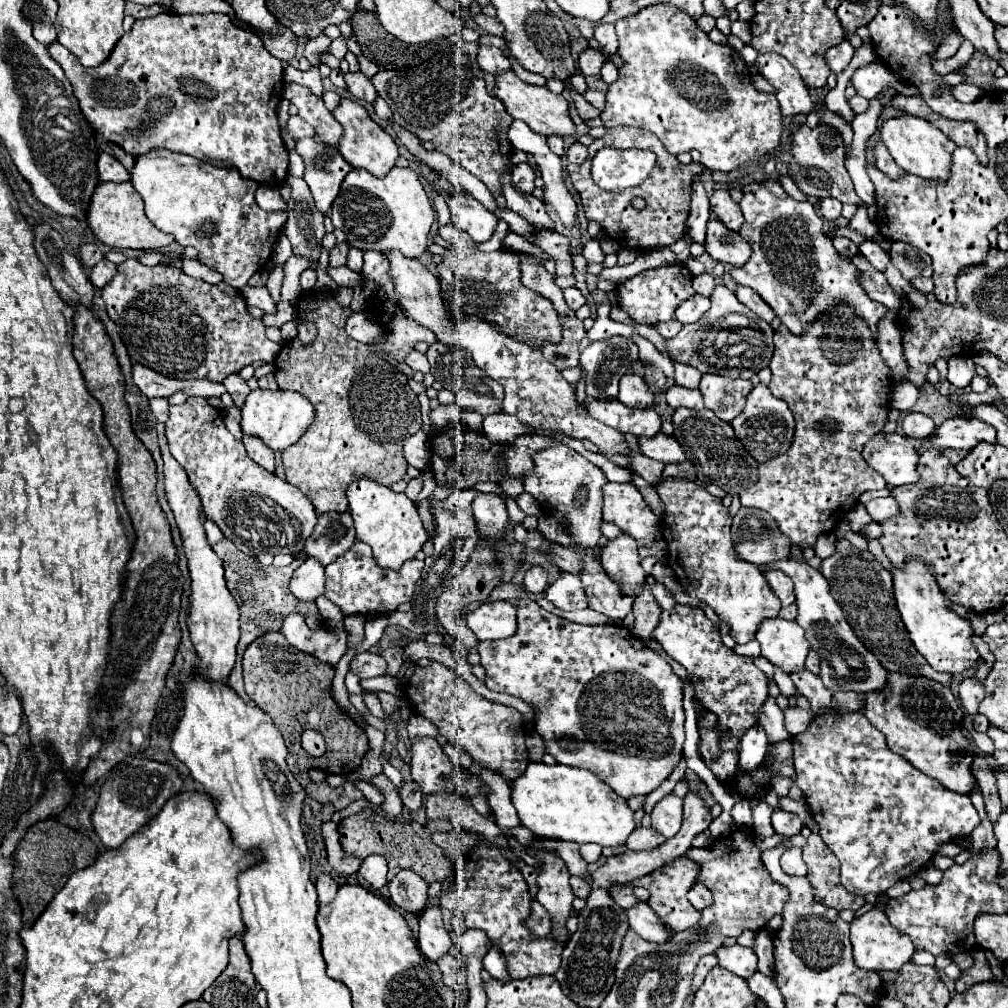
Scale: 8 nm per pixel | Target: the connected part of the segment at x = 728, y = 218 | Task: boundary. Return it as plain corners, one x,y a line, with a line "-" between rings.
719,188
711,196
711,212
733,232
739,232
743,226
743,214
739,210
739,204
729,196
729,190

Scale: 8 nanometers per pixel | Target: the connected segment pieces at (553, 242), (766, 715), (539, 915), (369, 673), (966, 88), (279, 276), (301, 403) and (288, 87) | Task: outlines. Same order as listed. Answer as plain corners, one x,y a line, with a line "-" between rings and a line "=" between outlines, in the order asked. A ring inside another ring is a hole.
535,230
537,232
537,246
547,252
555,264
555,276
571,276
573,264
571,264
571,248
569,240
557,232
547,232
547,230
=
767,698
767,702
763,704
761,714
759,714
759,726
765,730
769,746
775,746
775,742
791,738
791,734
787,732
785,724
783,724
783,712
775,704
773,698
=
535,900
531,904
531,916
527,920
527,928
537,938
543,938
551,932
551,918
547,918
547,910
543,910
543,906
539,906
539,902
535,902
=
361,652
353,658
351,662
351,670
363,680
363,678
375,678
375,676
383,676
387,670
387,662
373,652
=
959,84
959,86
951,88
951,94
953,94
959,102
975,102
975,100
983,94
983,90
977,88
977,86
973,86
973,84
=
275,266
269,274
269,280
267,280
267,290
273,298
273,302
279,302
279,290
281,290
281,284
283,284
283,266
=
257,388
247,396
245,406
241,410
241,430
243,430
243,434
255,436
261,442
265,442
273,452
277,452
277,450
281,452
305,434
305,430
309,428
313,418
315,418
315,408
301,394
289,392
289,390
271,392
271,390
=
285,84
283,88
283,96
295,104
299,108
299,116
309,122
311,126
315,126
317,130
317,140
337,146
339,136
343,134
343,128
339,126
339,122
333,118
333,114
325,108
323,100
319,96
315,96
309,88
301,86
301,84

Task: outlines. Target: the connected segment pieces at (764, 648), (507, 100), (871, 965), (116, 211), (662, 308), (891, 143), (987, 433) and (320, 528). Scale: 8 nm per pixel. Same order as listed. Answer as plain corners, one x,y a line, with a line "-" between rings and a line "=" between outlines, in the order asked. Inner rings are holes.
783,618
765,620
755,638
761,644
761,656
773,666
787,674
795,674
805,668
805,656
811,646
797,622
787,622
=
509,70
507,74
499,74
495,76
495,88
493,88
495,98
499,98
505,104
505,110
515,118
515,120
523,120
533,132
541,134
541,136
563,136
563,138
571,138
575,134
575,124
569,118
569,104
563,96
553,94
547,86
535,86
535,84
527,84
521,78
515,76
513,70
=
873,908
867,914
853,918
851,922
851,944
853,944
853,960
859,968
865,970
893,970
899,972
903,964
911,960
911,954
915,952
913,942
899,934
899,930
893,930
891,922
887,920
885,912
=
101,182
91,198
89,204
89,214
87,222
93,230
93,234
107,246
127,250
127,248
137,248
137,250
159,250
165,248
173,242
171,234
161,232
147,216
143,210
143,200
131,186
131,182
115,184
115,182
=
671,264
655,270
645,270
635,278
617,284
617,302
619,306
637,322
637,324
659,324
675,318
677,306
691,298
695,290
691,288
691,274
683,264
=
899,116
891,118
881,128
881,140
887,146
889,154
895,158
897,166
901,166
907,174
915,174
925,180
947,180
951,174
951,154
955,150
955,142
951,142
941,130
923,122
923,118
915,116
=
951,418
945,420
933,436
929,436
935,446
941,448
975,448
979,442
995,442
997,430
987,426
987,422
979,422
977,418
=
325,512
319,516
313,536
305,542
305,552
323,566
347,552
355,542
355,526
349,512

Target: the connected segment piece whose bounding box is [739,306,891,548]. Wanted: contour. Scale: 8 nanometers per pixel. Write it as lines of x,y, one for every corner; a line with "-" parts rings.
837,306
835,310
827,310
819,322
807,326
807,330
803,330
799,336
779,326
773,340
775,354
769,364
773,374
769,390
773,396
789,404
797,422
795,440
789,452
759,464
759,482
743,490
739,498
747,508
769,512
779,522
781,532
787,534
793,544
807,548
813,546
821,534
833,532
863,492
885,488
885,480
867,466
861,450
863,442
881,432
887,424
891,370
887,362
883,362
871,330
867,330
867,324
863,318
859,318
859,314
855,314
855,310
851,310
851,306

